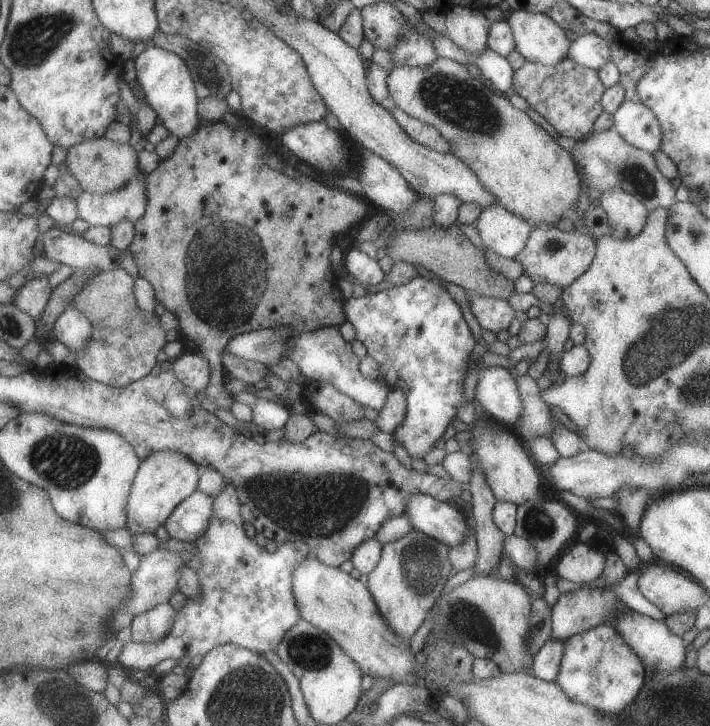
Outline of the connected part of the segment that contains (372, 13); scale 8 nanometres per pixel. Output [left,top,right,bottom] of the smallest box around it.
[363,3,406,50]

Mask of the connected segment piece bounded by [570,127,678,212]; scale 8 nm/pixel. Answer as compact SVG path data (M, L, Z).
M604 130L586 140L572 151L575 164L582 166L582 174L589 188L602 191L618 187L627 194L633 195L649 212L658 208L670 209L678 200L672 180L658 170L656 160L648 152L630 147L614 130Z

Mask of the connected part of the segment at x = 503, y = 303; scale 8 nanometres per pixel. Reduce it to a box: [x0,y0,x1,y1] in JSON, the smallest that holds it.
[469,292,515,333]

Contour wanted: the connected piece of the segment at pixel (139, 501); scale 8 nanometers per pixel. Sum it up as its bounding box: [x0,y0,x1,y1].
[128,449,202,534]

